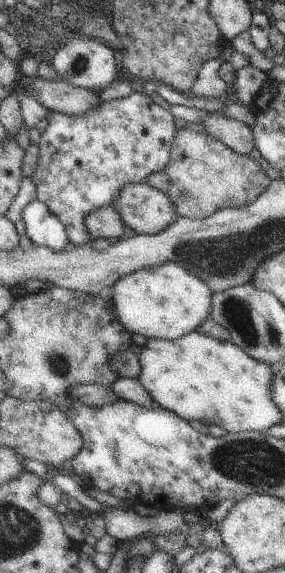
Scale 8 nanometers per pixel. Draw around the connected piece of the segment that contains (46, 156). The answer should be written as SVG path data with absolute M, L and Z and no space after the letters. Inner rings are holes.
M136 91L127 98L112 100L86 114L67 115L50 111L46 118L49 126L39 140L39 162L31 176L37 187L37 199L63 222L69 242L75 246L82 246L92 241L84 221L91 212L115 205L126 185L144 182L151 174L165 171L178 132L176 119L170 110L155 104L149 93L140 94Z

